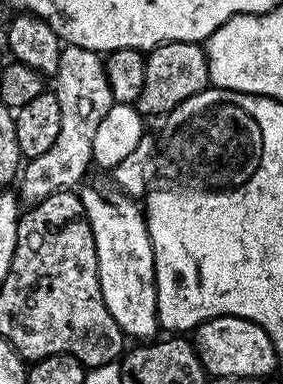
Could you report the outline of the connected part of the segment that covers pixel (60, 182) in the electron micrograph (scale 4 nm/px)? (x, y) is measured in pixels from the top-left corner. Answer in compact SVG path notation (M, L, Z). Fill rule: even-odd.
M63 46L60 65L52 76L52 94L60 101L60 134L45 153L21 168L16 194L26 205L44 201L52 193L77 188L87 178L86 170L91 170L94 161L92 140L96 138L96 128L104 121L104 113L115 104L103 56L83 47Z

